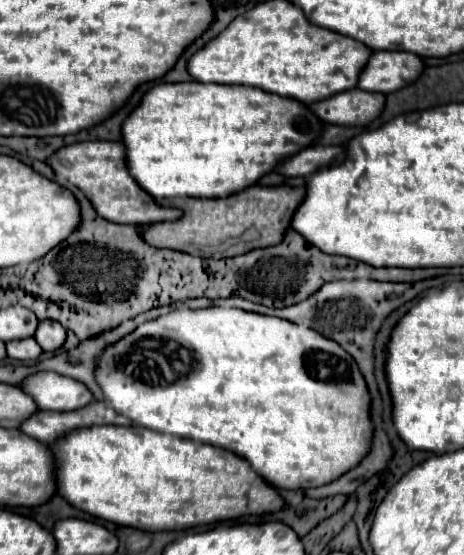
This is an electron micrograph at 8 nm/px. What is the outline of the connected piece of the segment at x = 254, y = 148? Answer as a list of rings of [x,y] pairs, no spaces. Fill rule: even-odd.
[[[203,82],[157,84],[133,110],[123,124],[123,142],[127,146],[127,166],[131,176],[155,198],[197,196],[221,198],[253,186],[259,178],[275,170],[283,160],[309,148],[321,138],[325,122],[311,112],[307,104],[279,94],[267,94],[251,86],[221,86]]]

